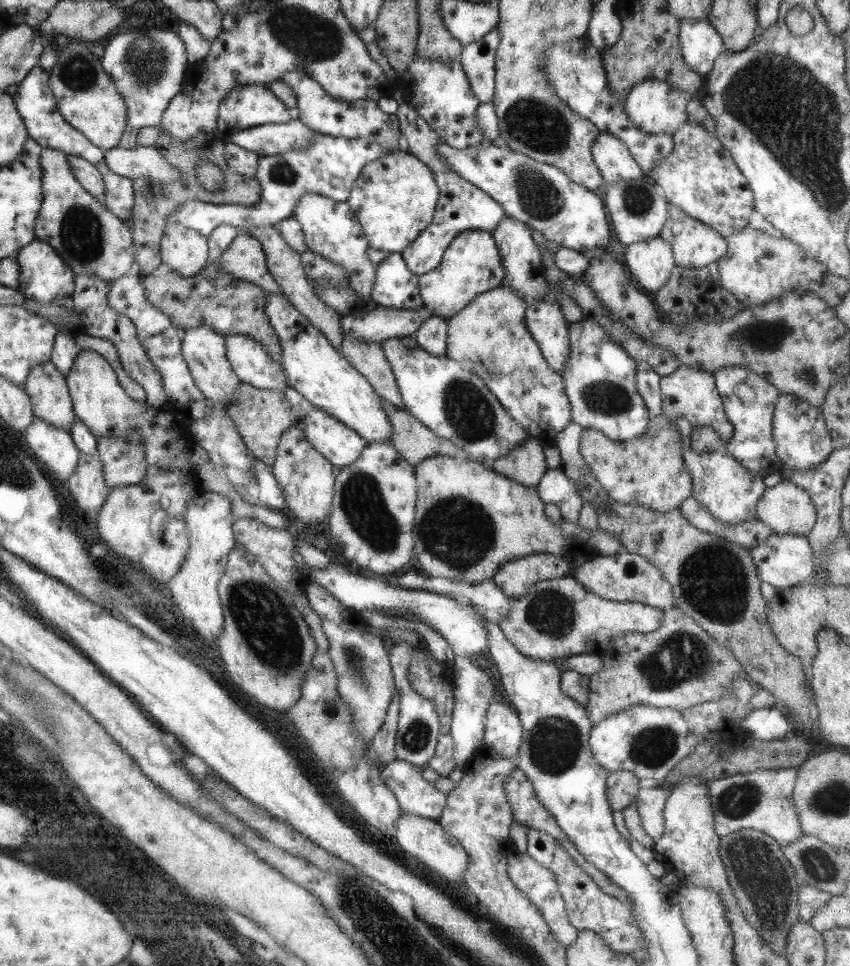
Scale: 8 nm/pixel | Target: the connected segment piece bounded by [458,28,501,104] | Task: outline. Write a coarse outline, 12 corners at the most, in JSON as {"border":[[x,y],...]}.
{"border":[[498,29],[458,58],[482,104],[493,100]]}

